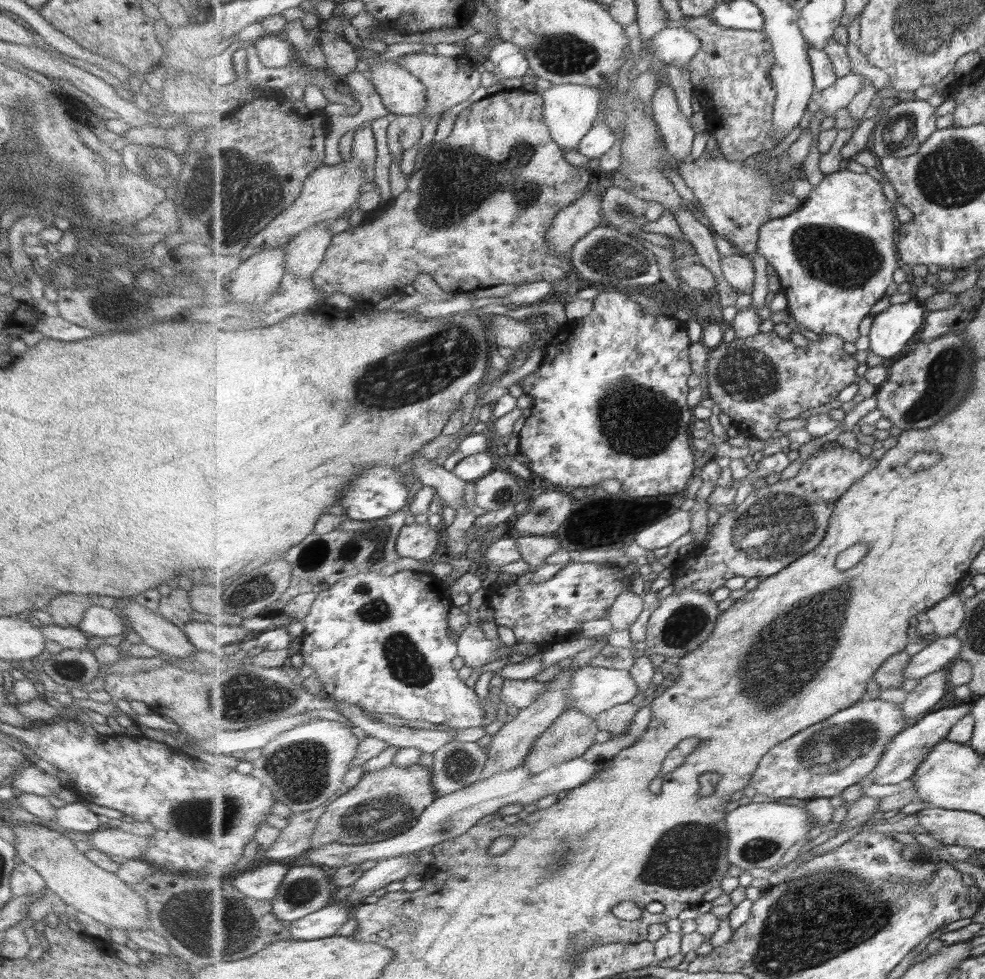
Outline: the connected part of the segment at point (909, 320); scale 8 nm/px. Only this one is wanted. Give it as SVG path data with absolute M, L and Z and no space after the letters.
M919 300L889 306L872 322L869 350L885 363L903 356L912 347L925 326L925 310Z

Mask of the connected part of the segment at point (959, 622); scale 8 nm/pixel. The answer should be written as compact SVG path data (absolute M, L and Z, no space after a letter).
M949 596L930 608L926 614L934 625L934 633L941 638L956 634L963 626L966 610L962 596Z

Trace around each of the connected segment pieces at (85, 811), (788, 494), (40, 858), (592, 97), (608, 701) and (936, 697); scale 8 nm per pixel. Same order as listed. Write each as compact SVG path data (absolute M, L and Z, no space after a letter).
M82 802L65 804L62 808L55 809L51 822L68 832L88 834L94 833L100 825L97 815L93 814Z
M847 448L819 450L788 481L753 489L742 506L719 517L709 530L705 545L699 544L671 565L675 590L695 588L712 594L736 576L770 577L783 571L821 544L840 498L858 480L877 469L878 462Z
M8 822L8 827L13 833L12 846L17 858L37 872L45 890L55 893L72 912L83 912L108 929L125 933L145 930L147 909L142 896L133 892L114 873L105 872L89 862L69 838L38 824Z
M554 84L542 94L545 121L552 131L552 139L560 144L563 154L578 148L600 117L604 100L603 89L580 84Z
M589 665L574 670L569 693L570 704L567 710L578 708L583 714L597 718L597 714L611 710L613 706L631 702L639 694L639 688L637 688L637 682L631 678L628 670L613 670L612 668Z
M945 666L920 680L919 684L907 694L902 705L907 718L915 718L921 714L928 715L933 710L933 706L937 706L947 696L947 693L951 691L947 675L948 666Z

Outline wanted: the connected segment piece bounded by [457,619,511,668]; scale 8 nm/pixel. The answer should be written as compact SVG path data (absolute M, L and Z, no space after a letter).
M479 619L473 620L473 624L459 635L458 658L465 661L466 666L471 668L480 668L489 662L495 662L502 658L509 658L509 646L502 645L501 641L491 640L485 636Z

